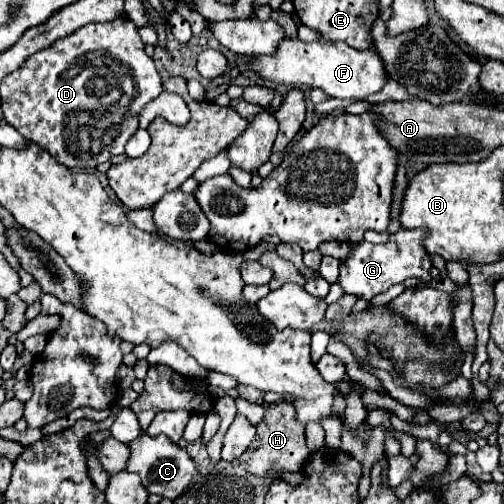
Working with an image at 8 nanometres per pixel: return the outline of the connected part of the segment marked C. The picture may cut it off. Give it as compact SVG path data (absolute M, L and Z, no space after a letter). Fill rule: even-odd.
M142 433L136 441L130 443L130 449L132 449L132 453L130 453L130 461L128 461L128 471L136 473L142 479L142 485L146 485L146 489L150 493L158 493L166 499L180 497L184 493L184 489L188 487L190 479L198 473L198 467L186 453L186 449L180 449L178 445L174 445L170 439L166 439L162 435L148 437L146 433Z

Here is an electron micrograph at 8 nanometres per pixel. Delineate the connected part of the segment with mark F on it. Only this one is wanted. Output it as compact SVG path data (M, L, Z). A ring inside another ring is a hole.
M282 39L282 45L272 55L266 57L248 57L248 65L252 71L258 73L258 77L272 81L276 85L306 85L306 87L318 87L330 97L340 97L340 99L364 99L372 93L378 93L388 77L384 71L384 63L378 57L374 49L358 51L348 47L346 43L338 41L326 41L318 39L312 43L304 43L300 39Z

